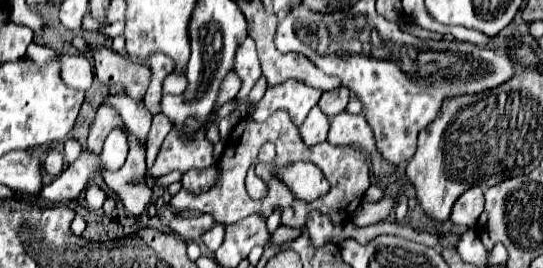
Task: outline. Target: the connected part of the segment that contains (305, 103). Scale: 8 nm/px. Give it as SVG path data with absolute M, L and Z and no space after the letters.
M288 79L288 81L276 85L276 87L270 87L266 91L266 95L258 101L252 119L264 121L274 111L288 109L294 125L300 127L302 121L306 119L308 111L314 105L318 105L320 95L322 95L320 89L312 89L310 85L304 85L302 81L296 81L296 79Z

